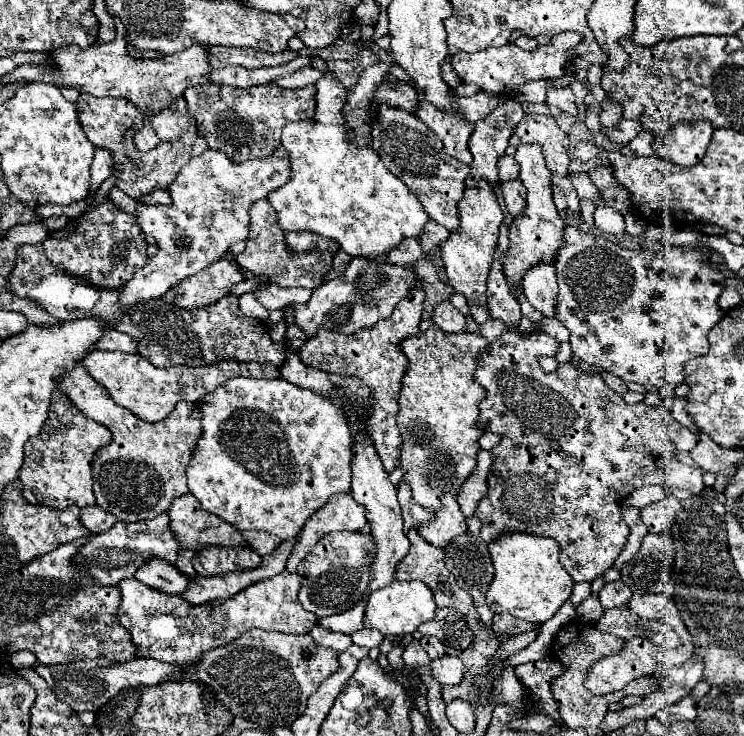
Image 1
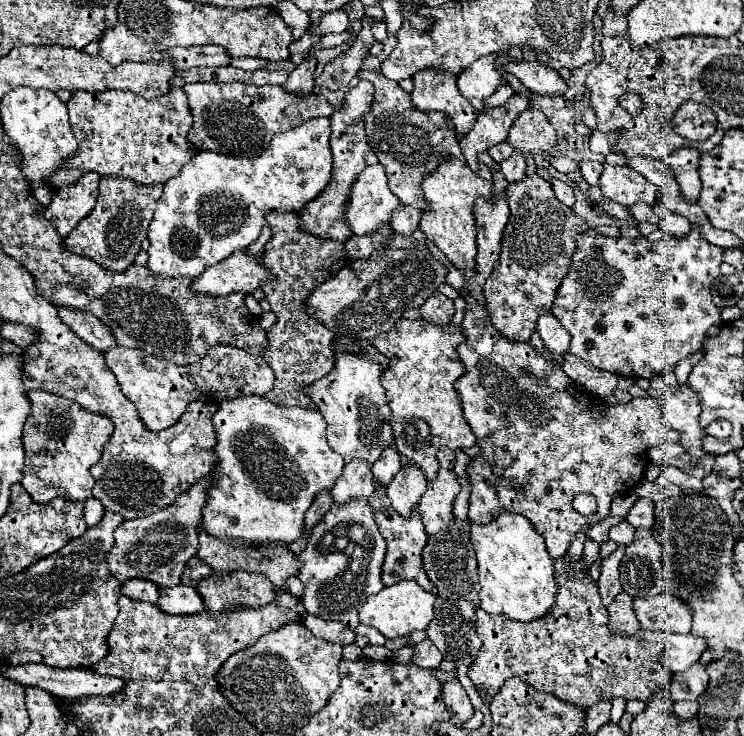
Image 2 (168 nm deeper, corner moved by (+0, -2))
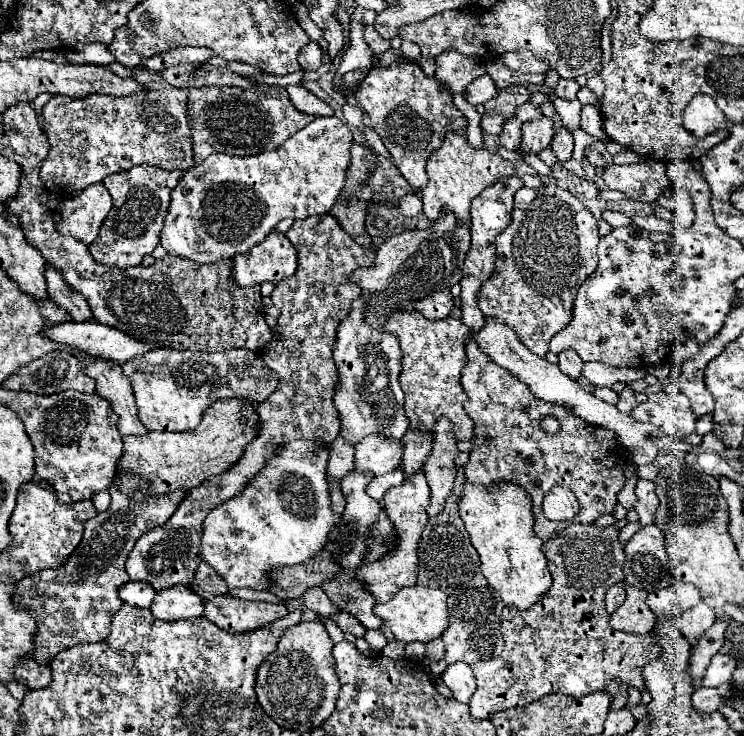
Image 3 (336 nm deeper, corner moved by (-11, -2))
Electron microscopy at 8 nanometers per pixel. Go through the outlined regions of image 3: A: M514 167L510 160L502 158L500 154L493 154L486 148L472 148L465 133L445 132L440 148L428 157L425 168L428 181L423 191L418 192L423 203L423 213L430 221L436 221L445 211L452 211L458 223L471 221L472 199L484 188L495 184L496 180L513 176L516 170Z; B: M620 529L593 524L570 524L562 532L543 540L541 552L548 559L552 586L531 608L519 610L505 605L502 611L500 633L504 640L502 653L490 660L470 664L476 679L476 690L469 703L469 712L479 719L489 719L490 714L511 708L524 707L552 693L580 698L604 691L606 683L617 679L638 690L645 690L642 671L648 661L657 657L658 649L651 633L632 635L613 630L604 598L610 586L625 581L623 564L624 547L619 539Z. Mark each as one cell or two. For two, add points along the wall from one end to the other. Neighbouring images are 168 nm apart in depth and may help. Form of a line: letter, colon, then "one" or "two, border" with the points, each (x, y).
A: one
B: one

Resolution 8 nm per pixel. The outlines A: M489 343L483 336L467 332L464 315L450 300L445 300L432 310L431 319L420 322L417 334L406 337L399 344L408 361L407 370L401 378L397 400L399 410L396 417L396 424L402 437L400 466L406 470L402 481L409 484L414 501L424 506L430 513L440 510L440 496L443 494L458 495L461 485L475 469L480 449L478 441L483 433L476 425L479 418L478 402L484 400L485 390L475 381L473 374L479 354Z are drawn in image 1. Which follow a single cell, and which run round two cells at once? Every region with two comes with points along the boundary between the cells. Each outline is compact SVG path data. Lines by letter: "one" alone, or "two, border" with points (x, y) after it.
A: two, border (429, 319), (444, 331), (465, 331)

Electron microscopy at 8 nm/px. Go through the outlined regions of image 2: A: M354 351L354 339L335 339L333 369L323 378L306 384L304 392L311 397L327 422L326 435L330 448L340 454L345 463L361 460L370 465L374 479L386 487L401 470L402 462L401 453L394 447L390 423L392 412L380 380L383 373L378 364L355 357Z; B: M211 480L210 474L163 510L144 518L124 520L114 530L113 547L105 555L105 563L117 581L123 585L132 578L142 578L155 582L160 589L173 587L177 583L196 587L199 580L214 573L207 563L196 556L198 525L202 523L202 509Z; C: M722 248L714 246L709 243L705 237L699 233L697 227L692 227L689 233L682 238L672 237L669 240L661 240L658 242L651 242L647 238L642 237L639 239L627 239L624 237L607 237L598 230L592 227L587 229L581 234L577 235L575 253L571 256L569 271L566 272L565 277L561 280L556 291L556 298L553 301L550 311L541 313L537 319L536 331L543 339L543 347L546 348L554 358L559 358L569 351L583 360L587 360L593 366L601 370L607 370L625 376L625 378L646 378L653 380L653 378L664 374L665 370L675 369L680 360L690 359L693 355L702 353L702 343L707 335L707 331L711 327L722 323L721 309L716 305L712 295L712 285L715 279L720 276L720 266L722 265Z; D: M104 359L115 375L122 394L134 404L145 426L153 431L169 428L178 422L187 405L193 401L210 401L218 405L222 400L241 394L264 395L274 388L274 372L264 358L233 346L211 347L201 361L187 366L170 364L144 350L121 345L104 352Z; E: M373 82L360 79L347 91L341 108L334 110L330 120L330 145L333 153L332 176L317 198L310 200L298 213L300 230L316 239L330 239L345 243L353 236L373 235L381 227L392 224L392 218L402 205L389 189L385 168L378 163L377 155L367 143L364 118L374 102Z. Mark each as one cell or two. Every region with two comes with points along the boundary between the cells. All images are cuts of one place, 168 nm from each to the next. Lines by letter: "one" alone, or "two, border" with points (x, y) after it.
A: two, border (393, 446), (386, 446), (370, 465)
B: two, border (195, 556), (192, 556), (186, 562), (180, 578), (181, 582)
C: two, border (549, 311), (569, 334), (568, 348)
D: one
E: two, border (377, 163), (365, 167), (349, 185), (341, 218), (354, 235)

